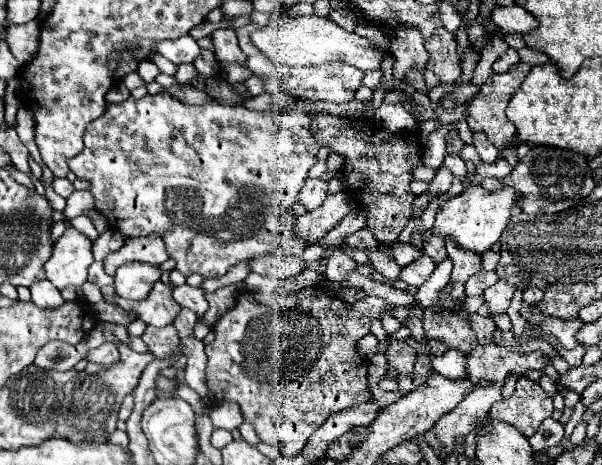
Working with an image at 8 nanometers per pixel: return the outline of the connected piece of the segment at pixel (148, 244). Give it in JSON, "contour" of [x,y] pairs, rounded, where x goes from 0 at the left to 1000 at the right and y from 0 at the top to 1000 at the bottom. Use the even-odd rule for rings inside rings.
{"contour":[[[248,503],[248,508],[228,508],[228,512],[211,512],[208,529],[194,542],[184,542],[174,559],[174,585],[184,594],[191,589],[194,572],[211,563],[211,559],[231,559],[231,563],[248,563],[248,568],[271,568],[277,559],[277,533],[274,520],[264,503]]]}

